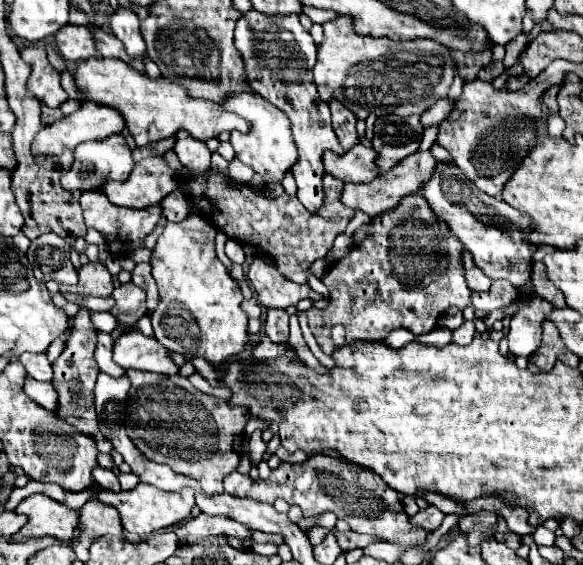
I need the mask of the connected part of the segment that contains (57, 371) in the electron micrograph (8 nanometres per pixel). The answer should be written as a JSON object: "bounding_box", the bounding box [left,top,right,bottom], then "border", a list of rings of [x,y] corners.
{"bounding_box":[52,309,100,435],"border":[[[80,309],[74,317],[74,327],[72,327],[72,335],[66,343],[66,349],[62,351],[62,355],[54,361],[54,379],[52,385],[56,387],[60,399],[60,407],[56,409],[56,413],[68,423],[74,425],[76,429],[86,431],[88,435],[98,431],[98,419],[96,419],[96,411],[94,411],[94,385],[96,385],[96,377],[100,373],[96,361],[94,361],[94,349],[96,349],[96,327],[90,319],[88,309]]]}

